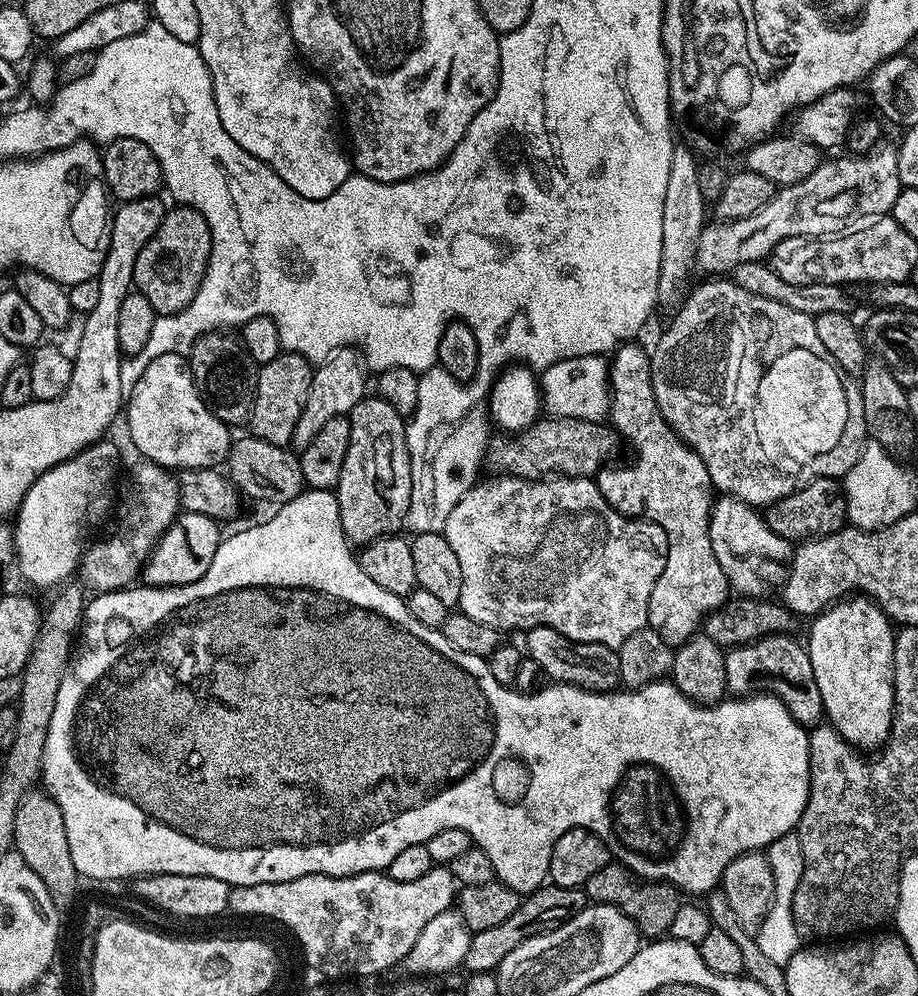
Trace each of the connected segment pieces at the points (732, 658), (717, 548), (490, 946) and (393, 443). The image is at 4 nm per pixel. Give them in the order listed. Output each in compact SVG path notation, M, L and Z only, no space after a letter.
M792 634L767 636L753 644L727 649L724 654L726 686L728 692L736 698L763 692L777 696L798 723L815 726L825 719L822 694L814 679L814 666L810 666L808 649L794 637Z
M737 496L715 497L710 514L710 546L714 546L714 558L718 558L718 566L728 575L728 583L737 593L745 596L759 597L760 580L752 568L744 565L744 556L757 556L760 560L791 561L794 551L793 541L782 538L770 530L763 515L753 505L742 502Z
M549 883L541 886L537 892L529 892L521 899L518 910L506 918L498 926L490 926L490 930L475 933L470 942L470 950L466 950L463 967L469 973L489 972L500 967L502 958L510 954L524 940L531 936L539 936L541 932L549 932L562 926L570 918L574 918L586 906L586 897L583 887L563 888L557 884Z
M368 394L349 412L350 450L346 450L346 462L342 462L342 478L338 478L334 497L338 502L340 531L353 545L363 546L380 540L384 536L399 533L405 527L410 510L410 490L412 489L412 467L408 443L404 437L405 417L390 406L379 394Z

